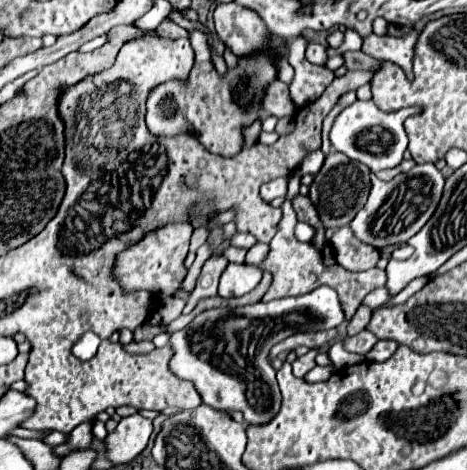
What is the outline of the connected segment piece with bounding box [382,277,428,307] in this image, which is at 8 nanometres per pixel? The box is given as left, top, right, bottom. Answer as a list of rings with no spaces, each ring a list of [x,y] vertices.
[[[418,277],[412,280],[398,295],[387,301],[382,307],[392,307],[405,303],[414,293],[418,292],[428,282],[427,277]]]

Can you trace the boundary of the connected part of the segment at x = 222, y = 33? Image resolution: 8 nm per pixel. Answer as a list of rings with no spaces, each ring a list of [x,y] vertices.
[[[220,3],[214,11],[214,23],[218,37],[238,57],[262,47],[270,37],[270,31],[266,31],[258,13],[240,7],[238,3]]]

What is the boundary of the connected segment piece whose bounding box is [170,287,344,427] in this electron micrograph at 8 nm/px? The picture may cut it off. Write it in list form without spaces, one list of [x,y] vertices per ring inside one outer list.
[[[318,287],[312,293],[298,295],[298,297],[286,297],[286,299],[274,299],[270,303],[254,303],[240,309],[210,309],[194,317],[190,325],[186,325],[182,331],[172,333],[170,347],[174,349],[174,357],[170,361],[170,369],[196,385],[202,401],[218,411],[240,411],[244,415],[244,423],[248,425],[266,425],[274,415],[280,411],[280,389],[276,383],[276,371],[272,369],[268,361],[268,351],[274,343],[300,333],[300,331],[324,331],[334,329],[344,323],[344,311],[338,299],[338,293],[332,287]]]

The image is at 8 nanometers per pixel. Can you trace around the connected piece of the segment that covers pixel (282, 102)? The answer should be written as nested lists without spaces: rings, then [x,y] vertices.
[[[274,81],[266,93],[266,99],[264,99],[264,113],[274,115],[276,119],[282,119],[282,117],[294,115],[294,109],[296,107],[292,103],[292,97],[290,97],[286,83]]]

